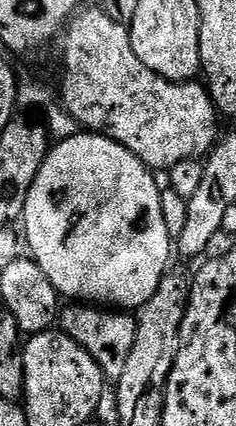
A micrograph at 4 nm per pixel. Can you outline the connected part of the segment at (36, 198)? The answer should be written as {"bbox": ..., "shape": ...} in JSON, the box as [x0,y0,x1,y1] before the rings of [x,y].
{"bbox":[21,133,172,309],"shape":[[[79,133],[74,135],[71,139],[64,140],[62,142],[55,142],[53,146],[51,146],[48,157],[44,161],[44,165],[40,169],[40,173],[36,177],[36,181],[33,185],[31,185],[30,191],[26,195],[26,207],[24,210],[22,210],[21,222],[23,224],[26,223],[26,235],[24,231],[24,243],[28,248],[29,254],[32,256],[34,262],[40,265],[40,269],[48,277],[48,281],[52,281],[52,285],[54,288],[56,288],[56,290],[58,290],[59,296],[66,298],[67,295],[67,297],[70,298],[70,301],[81,301],[86,305],[105,305],[110,309],[141,309],[143,306],[145,306],[146,302],[149,301],[152,295],[156,293],[157,287],[160,285],[162,279],[168,274],[168,268],[166,268],[166,266],[168,266],[170,263],[170,251],[172,255],[172,240],[169,237],[168,227],[164,221],[165,210],[162,208],[163,188],[161,186],[158,187],[158,183],[156,180],[154,180],[154,178],[156,178],[155,172],[151,170],[151,168],[147,167],[141,159],[138,159],[137,156],[132,154],[132,152],[130,152],[129,149],[127,149],[124,145],[117,143],[115,139],[108,139],[104,135],[97,133]]]}

